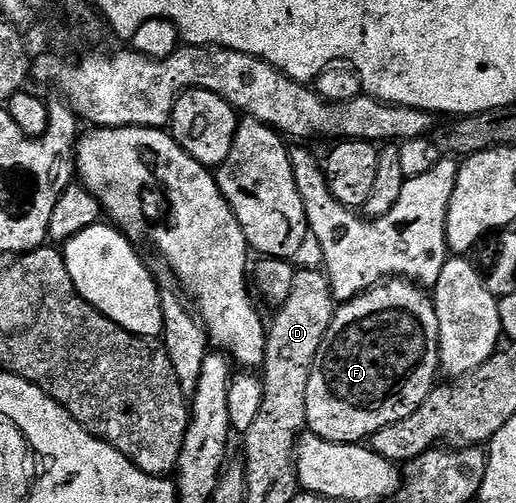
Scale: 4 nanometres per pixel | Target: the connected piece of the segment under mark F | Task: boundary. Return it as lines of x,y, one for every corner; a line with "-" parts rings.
391,278
376,284
360,296
340,303
333,322
325,330
321,350
313,362
307,391
307,428
315,436
334,444
357,444
370,441
377,430
401,418
409,418
436,387
439,366
439,327
434,299
418,284

